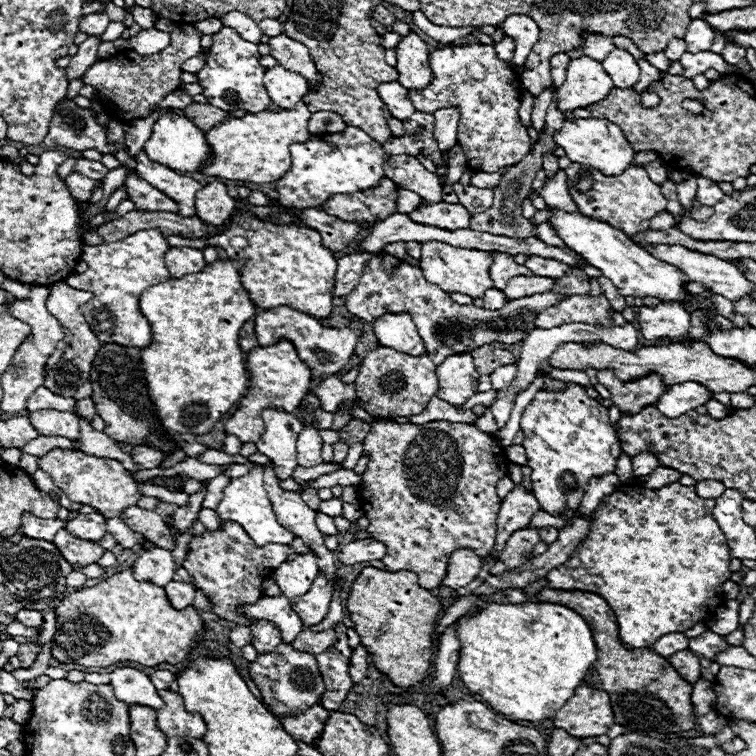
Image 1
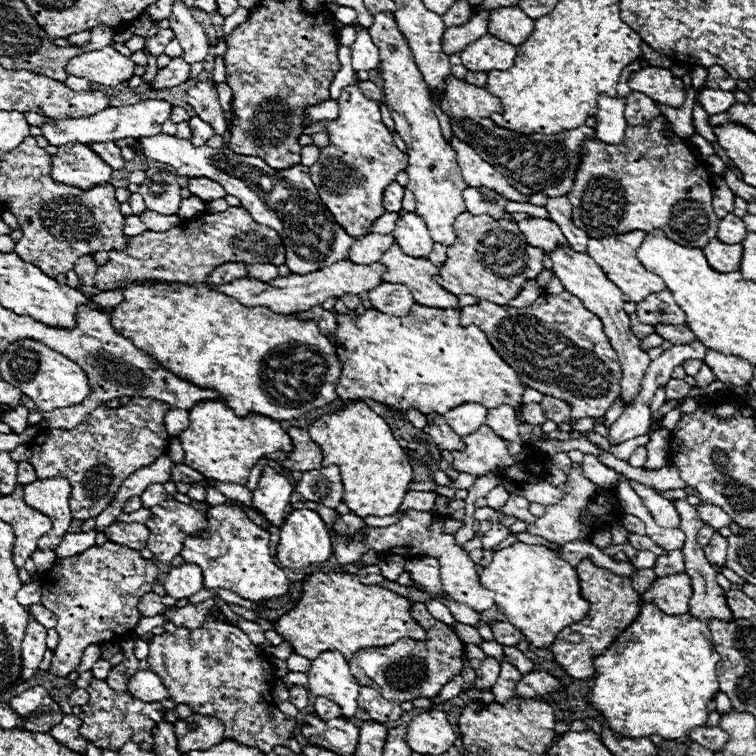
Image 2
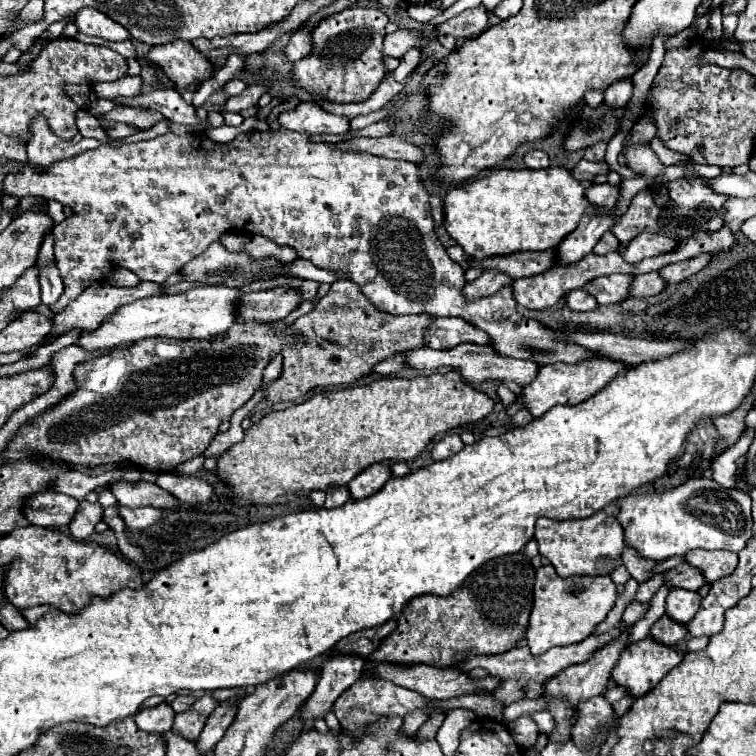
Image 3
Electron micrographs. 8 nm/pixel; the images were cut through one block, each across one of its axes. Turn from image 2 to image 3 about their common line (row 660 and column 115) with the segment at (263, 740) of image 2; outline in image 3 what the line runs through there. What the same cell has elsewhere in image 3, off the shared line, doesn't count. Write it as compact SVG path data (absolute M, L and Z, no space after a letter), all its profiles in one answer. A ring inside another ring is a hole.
M250 130L250 132L242 132L238 134L232 142L228 144L218 144L208 140L206 134L186 134L186 136L176 136L176 134L166 134L154 140L144 140L144 142L136 142L130 146L98 146L94 150L88 150L80 156L74 156L70 160L58 162L54 168L50 168L50 172L34 172L30 166L26 166L26 170L22 174L10 174L4 180L4 194L16 196L16 198L24 198L24 196L44 196L48 200L58 200L64 206L70 206L74 210L74 216L66 218L62 223L55 225L52 229L52 234L56 238L54 242L54 252L56 252L56 260L58 260L58 270L62 274L64 280L64 292L58 298L58 302L54 306L48 306L52 314L62 312L70 300L74 300L76 296L80 296L88 286L94 282L102 282L106 279L108 272L112 266L120 266L120 268L128 268L132 270L140 280L150 280L156 284L162 284L162 280L166 280L170 274L178 272L186 262L190 262L192 258L196 258L198 254L202 254L214 240L218 240L218 236L222 236L222 232L240 232L240 234L260 234L272 242L276 242L278 246L290 246L296 250L298 258L312 262L314 266L322 268L322 270L332 270L338 278L346 278L352 280L360 286L362 294L372 302L374 308L378 308L380 312L388 312L392 316L402 316L402 314L428 314L434 318L440 316L456 316L456 318L464 318L466 322L474 324L476 328L482 328L488 336L490 336L490 346L494 348L496 354L500 356L510 356L510 358L522 358L522 360L534 360L538 366L546 366L546 364L556 364L556 362L566 362L566 364L576 364L580 360L590 360L590 358L602 358L602 354L592 352L590 348L584 348L580 344L572 344L568 340L562 340L562 336L550 328L546 328L542 322L538 320L530 320L524 318L516 312L516 302L512 298L512 288L508 286L506 290L500 290L488 298L478 298L478 300L466 301L461 294L461 290L467 283L464 277L462 267L454 262L446 254L444 246L440 244L436 232L434 232L434 222L430 216L430 202L428 202L428 190L422 184L420 172L416 168L414 162L406 162L406 160L388 160L388 158L380 158L368 152L354 152L354 150L340 150L332 144L326 142L312 142L310 134L306 132L294 132L294 130L268 130L268 132L260 132L260 130Z

